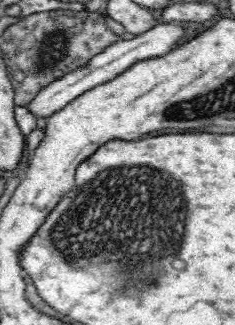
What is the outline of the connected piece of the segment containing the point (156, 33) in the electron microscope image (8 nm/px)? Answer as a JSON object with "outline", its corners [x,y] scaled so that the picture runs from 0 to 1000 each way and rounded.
{"outline":[[[677,68],[660,86],[643,86],[634,98],[600,105],[600,111],[566,111],[540,123],[506,123],[481,142],[447,148],[430,166],[396,172],[362,203],[277,228],[251,246],[226,246],[191,277],[174,277],[174,289],[157,289],[140,302],[140,314],[115,326],[132,338],[132,351],[149,351],[157,363],[217,363],[234,345],[268,338],[294,314],[311,314],[319,302],[336,302],[345,289],[362,289],[370,277],[447,258],[464,246],[481,246],[489,234],[515,234],[532,215],[549,215],[566,197],[583,191],[617,191],[626,178],[668,178],[668,172],[702,172],[711,160],[728,160],[736,148],[753,148],[762,117],[787,105],[779,80],[762,68]]]}

